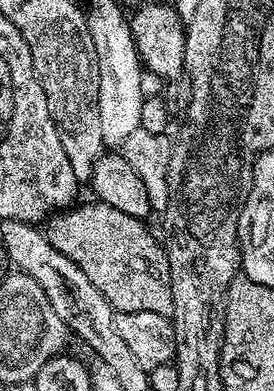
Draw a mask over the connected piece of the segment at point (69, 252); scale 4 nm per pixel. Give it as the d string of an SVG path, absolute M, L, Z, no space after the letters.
M91 201L86 206L77 205L47 221L46 235L50 244L82 268L87 279L106 296L116 312L171 315L172 277L168 251L148 231L149 223L128 216L126 212L118 212L118 208L110 208L110 204L105 202Z

